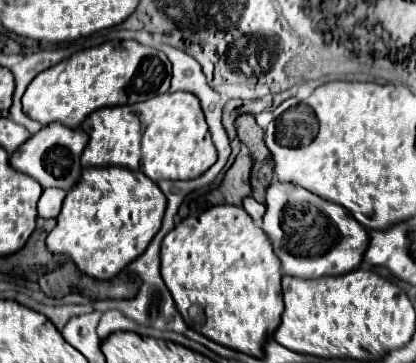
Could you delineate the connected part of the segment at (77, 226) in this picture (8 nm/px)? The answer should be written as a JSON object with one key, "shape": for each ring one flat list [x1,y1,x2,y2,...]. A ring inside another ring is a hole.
{"shape":[[124,167,84,169,80,181,68,191,46,245,52,253,70,257,82,273,108,281,146,251,152,237,160,231,164,209,164,193,144,173]]}

